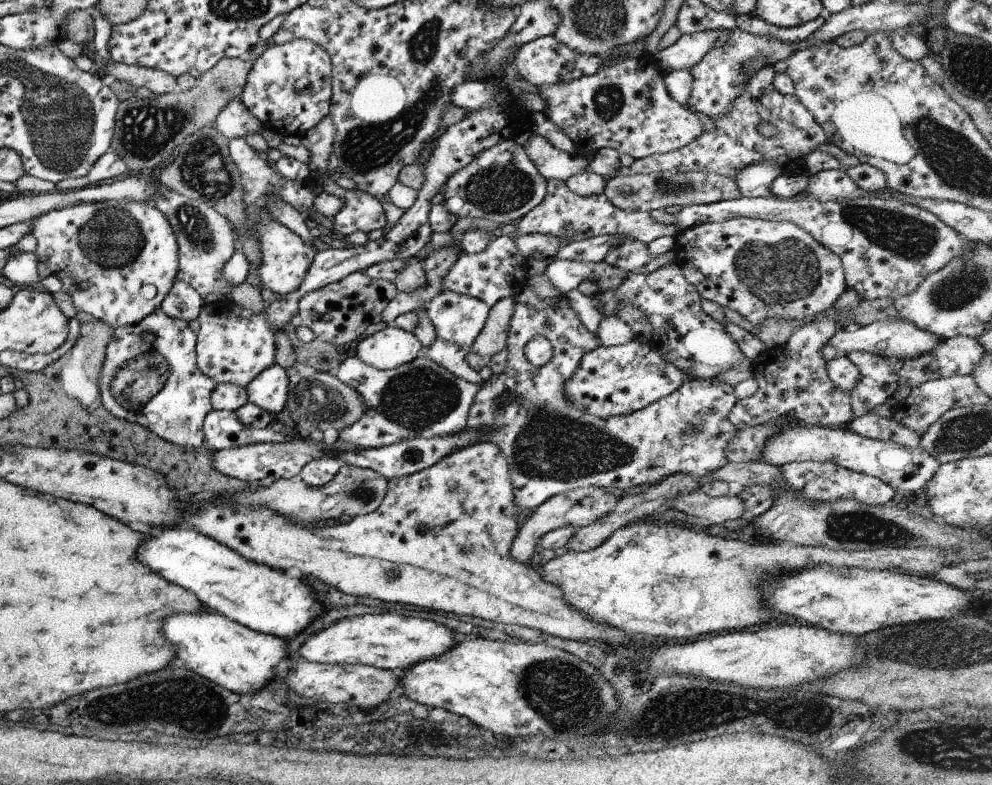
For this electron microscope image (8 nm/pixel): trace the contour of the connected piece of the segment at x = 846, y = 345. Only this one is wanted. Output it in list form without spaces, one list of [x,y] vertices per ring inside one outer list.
[[[885,320],[874,322],[870,326],[864,328],[855,328],[853,330],[839,329],[835,335],[827,342],[834,347],[841,356],[847,356],[852,351],[864,351],[870,354],[880,355],[882,358],[900,358],[900,360],[908,360],[908,358],[920,358],[922,354],[932,352],[941,339],[936,334],[918,328],[913,322],[904,320]]]

